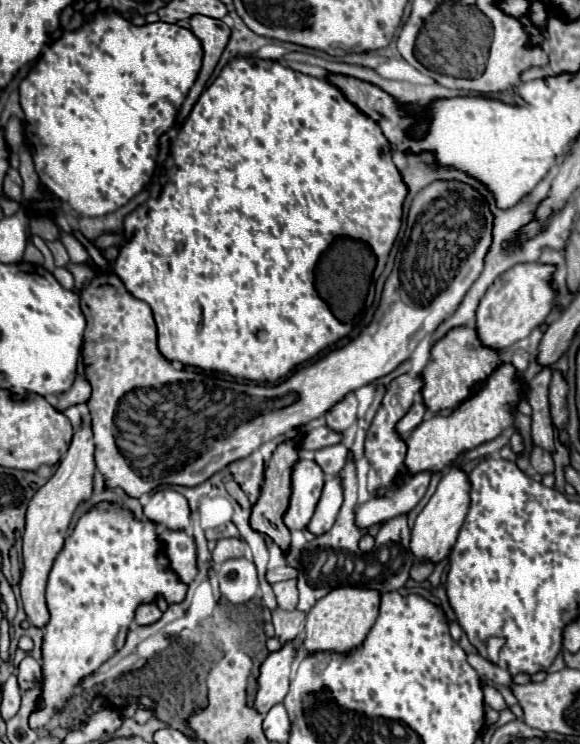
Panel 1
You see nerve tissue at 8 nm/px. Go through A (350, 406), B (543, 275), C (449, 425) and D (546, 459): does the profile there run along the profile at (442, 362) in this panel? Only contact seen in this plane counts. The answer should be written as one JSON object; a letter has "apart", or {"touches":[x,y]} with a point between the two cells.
{"A":"apart","B":{"touches":[486,345]},"C":{"touches":[479,386]},"D":"apart"}

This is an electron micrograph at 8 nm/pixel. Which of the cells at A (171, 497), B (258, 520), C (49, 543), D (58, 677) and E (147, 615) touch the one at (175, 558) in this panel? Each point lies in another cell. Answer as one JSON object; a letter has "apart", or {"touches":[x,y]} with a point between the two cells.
{"A":{"touches":[174,529]},"B":"apart","C":"apart","D":{"touches":[168,558]},"E":"apart"}

